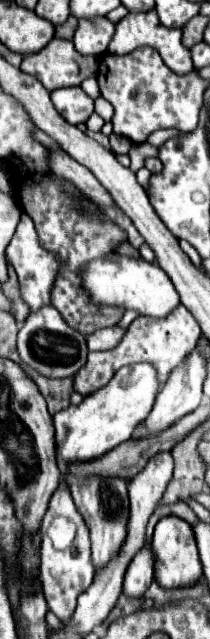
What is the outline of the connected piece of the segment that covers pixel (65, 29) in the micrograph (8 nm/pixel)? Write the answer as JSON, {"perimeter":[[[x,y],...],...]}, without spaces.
{"perimeter":[[[68,16],[68,20],[66,20],[64,24],[58,24],[58,26],[56,26],[56,36],[58,36],[58,38],[68,38],[68,40],[72,40],[76,26],[78,26],[78,18]]]}

